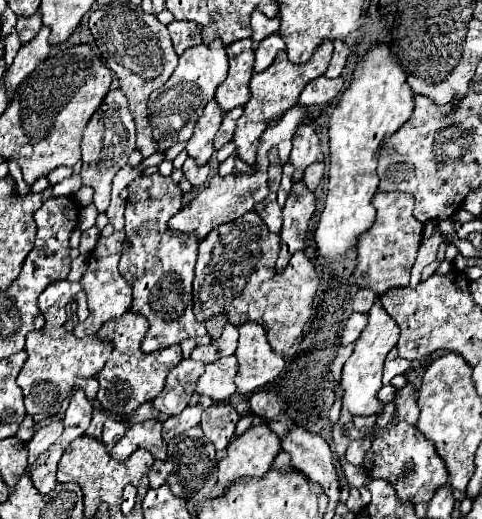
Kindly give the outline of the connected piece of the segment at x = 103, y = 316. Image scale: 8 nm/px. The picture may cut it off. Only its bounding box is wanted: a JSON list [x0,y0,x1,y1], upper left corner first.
[73,231,131,337]

